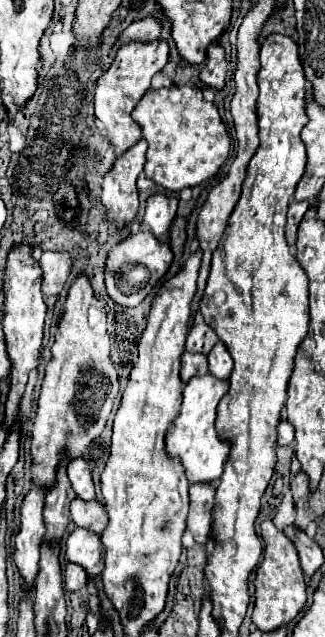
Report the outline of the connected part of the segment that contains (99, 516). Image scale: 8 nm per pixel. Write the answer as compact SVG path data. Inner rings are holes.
M75 498L71 502L71 518L77 526L87 528L95 534L101 534L107 526L107 512L103 510L103 504L97 500L83 502L81 498Z

